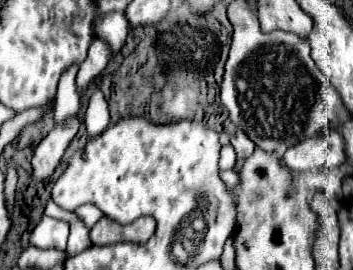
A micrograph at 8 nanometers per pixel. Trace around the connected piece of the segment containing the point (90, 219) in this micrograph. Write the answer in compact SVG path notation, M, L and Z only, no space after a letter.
M84 204L84 206L80 206L80 208L76 210L76 214L84 220L84 224L86 224L88 228L92 228L100 218L104 218L104 212L102 212L100 208L96 208L94 204Z

